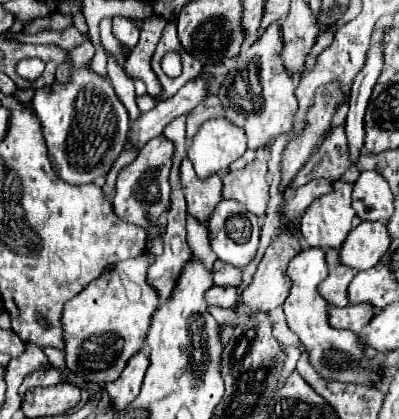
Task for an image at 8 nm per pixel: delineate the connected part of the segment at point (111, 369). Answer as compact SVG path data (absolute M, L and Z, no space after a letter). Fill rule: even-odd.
M148 252L142 258L114 264L98 280L90 282L86 290L66 302L62 312L64 366L86 384L104 386L112 382L122 374L130 354L142 350L150 318L160 304L156 290L146 284L146 270Z

